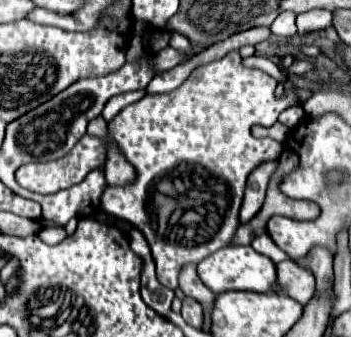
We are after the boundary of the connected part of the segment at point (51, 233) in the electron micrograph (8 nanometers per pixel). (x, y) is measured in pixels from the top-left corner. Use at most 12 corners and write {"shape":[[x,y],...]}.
{"shape":[[43,227],[39,237],[47,245],[57,245],[67,237],[63,227]]}

